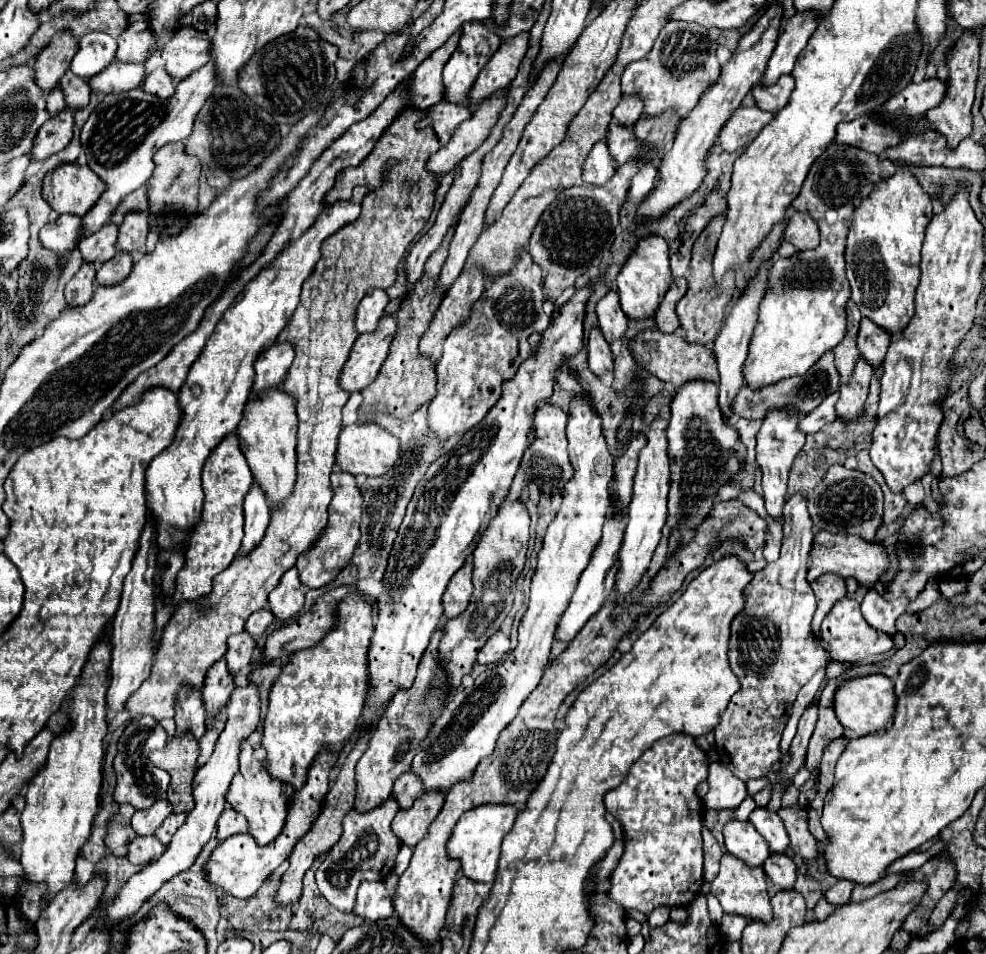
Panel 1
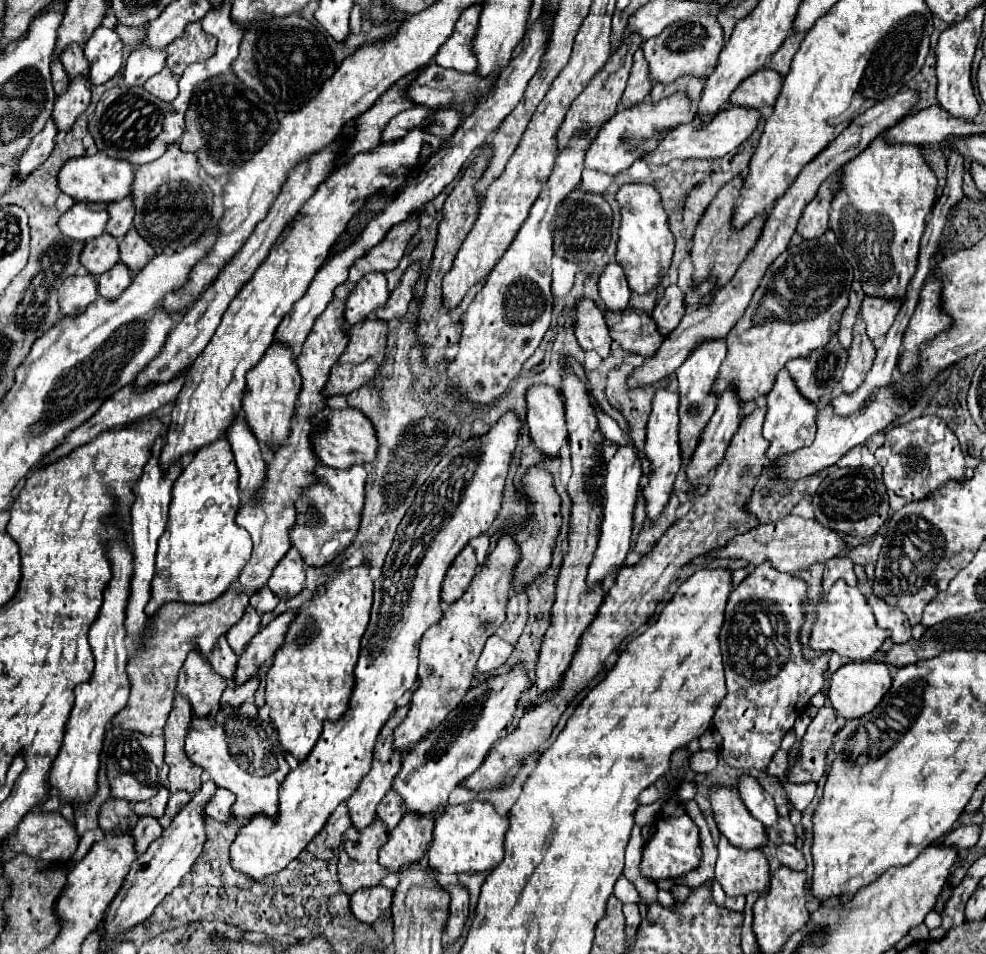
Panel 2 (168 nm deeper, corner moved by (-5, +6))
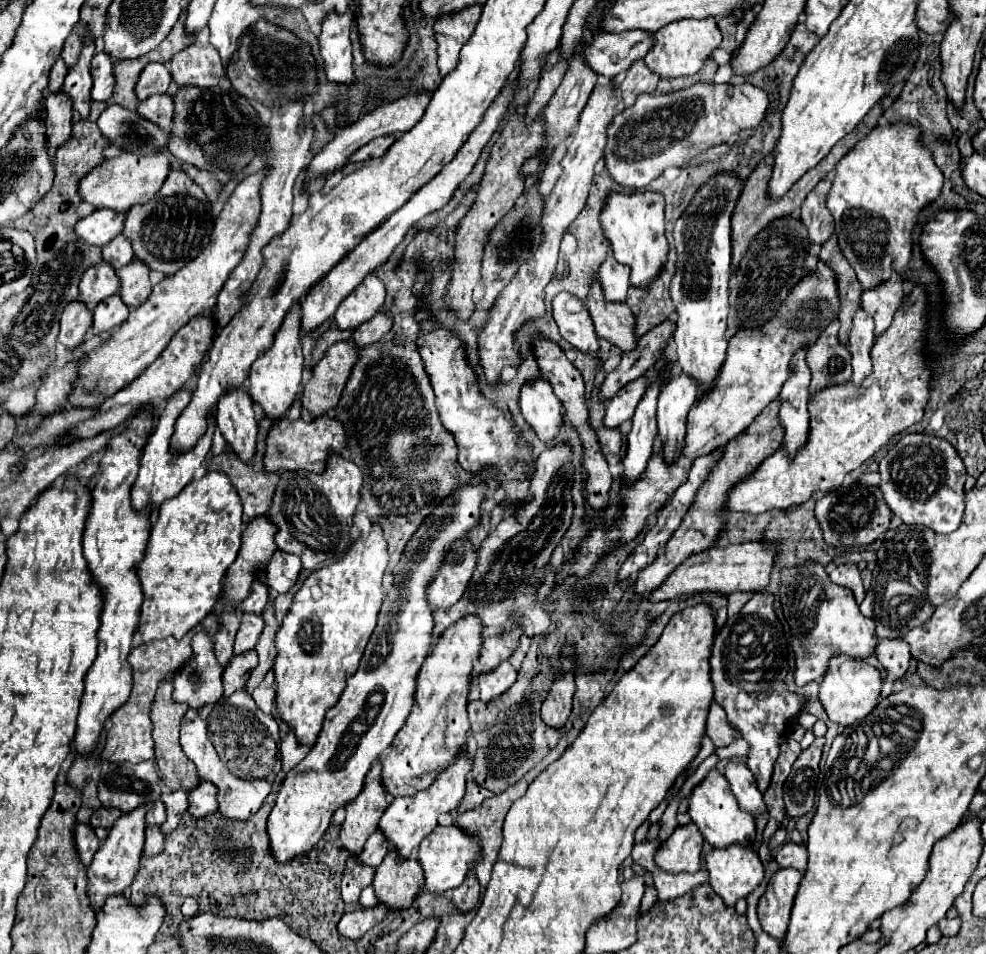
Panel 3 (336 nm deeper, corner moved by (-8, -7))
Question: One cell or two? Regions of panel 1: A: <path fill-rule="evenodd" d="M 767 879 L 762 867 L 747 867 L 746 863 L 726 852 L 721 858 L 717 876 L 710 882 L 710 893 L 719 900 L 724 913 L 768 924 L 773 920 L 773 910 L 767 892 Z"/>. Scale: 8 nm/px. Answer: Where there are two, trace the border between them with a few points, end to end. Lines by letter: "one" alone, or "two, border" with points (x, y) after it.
A: one

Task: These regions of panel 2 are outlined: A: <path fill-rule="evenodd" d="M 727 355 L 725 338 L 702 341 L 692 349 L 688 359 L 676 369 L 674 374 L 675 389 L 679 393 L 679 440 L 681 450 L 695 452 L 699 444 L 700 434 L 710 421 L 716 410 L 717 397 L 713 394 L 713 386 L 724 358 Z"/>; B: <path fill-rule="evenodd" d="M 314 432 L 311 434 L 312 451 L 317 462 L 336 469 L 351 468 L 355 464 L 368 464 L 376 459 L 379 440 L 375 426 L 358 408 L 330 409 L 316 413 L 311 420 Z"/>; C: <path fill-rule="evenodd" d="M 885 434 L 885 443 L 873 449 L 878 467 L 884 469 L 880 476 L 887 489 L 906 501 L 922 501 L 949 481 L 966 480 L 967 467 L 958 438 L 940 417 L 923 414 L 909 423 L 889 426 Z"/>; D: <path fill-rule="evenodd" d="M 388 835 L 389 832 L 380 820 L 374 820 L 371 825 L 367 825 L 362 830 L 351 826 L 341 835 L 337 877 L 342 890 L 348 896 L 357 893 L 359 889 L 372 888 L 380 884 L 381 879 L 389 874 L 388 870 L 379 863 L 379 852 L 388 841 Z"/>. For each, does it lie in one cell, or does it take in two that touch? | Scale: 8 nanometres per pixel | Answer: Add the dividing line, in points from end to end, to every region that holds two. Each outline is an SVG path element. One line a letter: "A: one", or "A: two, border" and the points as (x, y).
A: one
B: one
C: one
D: one

